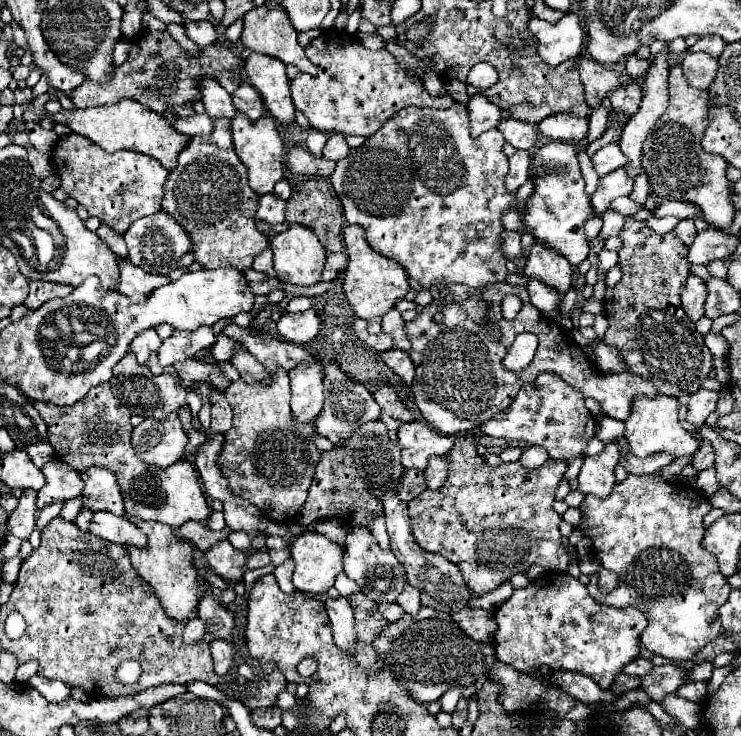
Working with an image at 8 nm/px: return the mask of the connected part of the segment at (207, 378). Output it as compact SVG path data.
M184 360L184 362L176 362L174 364L178 376L182 380L188 382L208 382L210 386L218 388L218 390L226 390L226 386L230 384L230 380L220 372L218 364L206 364L200 360Z

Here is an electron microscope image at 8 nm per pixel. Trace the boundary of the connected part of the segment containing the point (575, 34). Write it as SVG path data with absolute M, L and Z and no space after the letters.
M574 12L564 14L558 24L548 24L534 16L530 18L530 30L538 38L538 54L550 66L558 66L580 56L586 46L586 32Z

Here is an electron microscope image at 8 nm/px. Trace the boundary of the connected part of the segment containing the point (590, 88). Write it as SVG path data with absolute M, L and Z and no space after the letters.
M584 58L578 66L578 72L580 72L580 78L582 78L582 84L584 84L584 90L586 90L586 102L592 110L600 108L602 102L610 96L612 90L620 88L620 80L618 76L604 64L598 64L594 60L588 60Z

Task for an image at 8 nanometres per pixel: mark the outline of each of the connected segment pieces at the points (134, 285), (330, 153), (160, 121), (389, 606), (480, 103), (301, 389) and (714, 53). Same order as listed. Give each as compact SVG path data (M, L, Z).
M118 258L118 290L128 294L134 302L142 302L154 288L168 284L168 276L154 276L146 274L140 266L134 266L128 258Z
M332 132L328 136L328 142L324 146L324 158L328 160L340 160L350 152L350 146L346 142L346 136L340 132Z
M120 100L112 106L96 106L96 108L86 108L86 110L80 110L80 108L60 110L50 118L58 124L66 124L72 132L94 140L106 152L116 152L122 148L136 150L136 152L154 156L156 160L160 160L160 164L166 170L174 168L178 152L188 144L188 138L178 134L166 118L152 114L150 110L146 110L142 104L134 100Z
M382 602L382 604L378 604L378 612L388 620L388 622L394 622L394 620L398 620L402 614L404 614L404 610L398 606L398 604L394 604L394 602Z
M478 94L472 96L468 102L468 114L470 114L470 132L474 136L480 136L482 132L496 128L502 120L502 110L498 104L488 100L486 96Z
M298 366L290 370L292 382L292 414L300 424L316 424L324 406L322 376L316 366Z
M702 36L694 46L692 46L692 52L706 52L710 54L712 58L718 58L724 50L724 40L718 38L718 36Z

